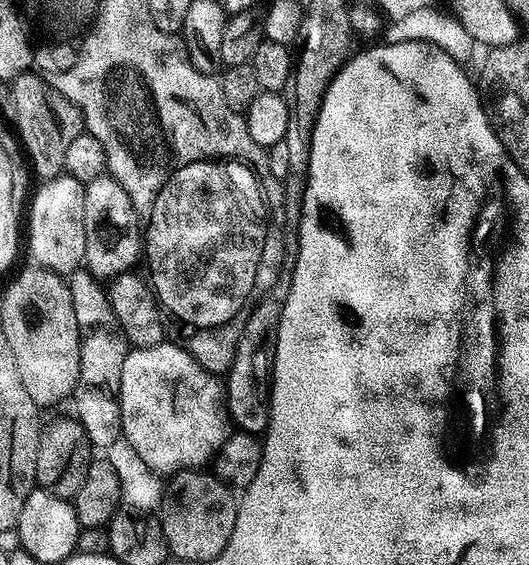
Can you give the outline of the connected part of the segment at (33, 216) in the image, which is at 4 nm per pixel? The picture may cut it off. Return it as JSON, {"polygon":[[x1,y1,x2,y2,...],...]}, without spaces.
{"polygon":[[67,174,45,180,32,196,32,213,28,216,28,248,37,265,52,272,67,274,84,264,86,230,84,229,84,185]]}

